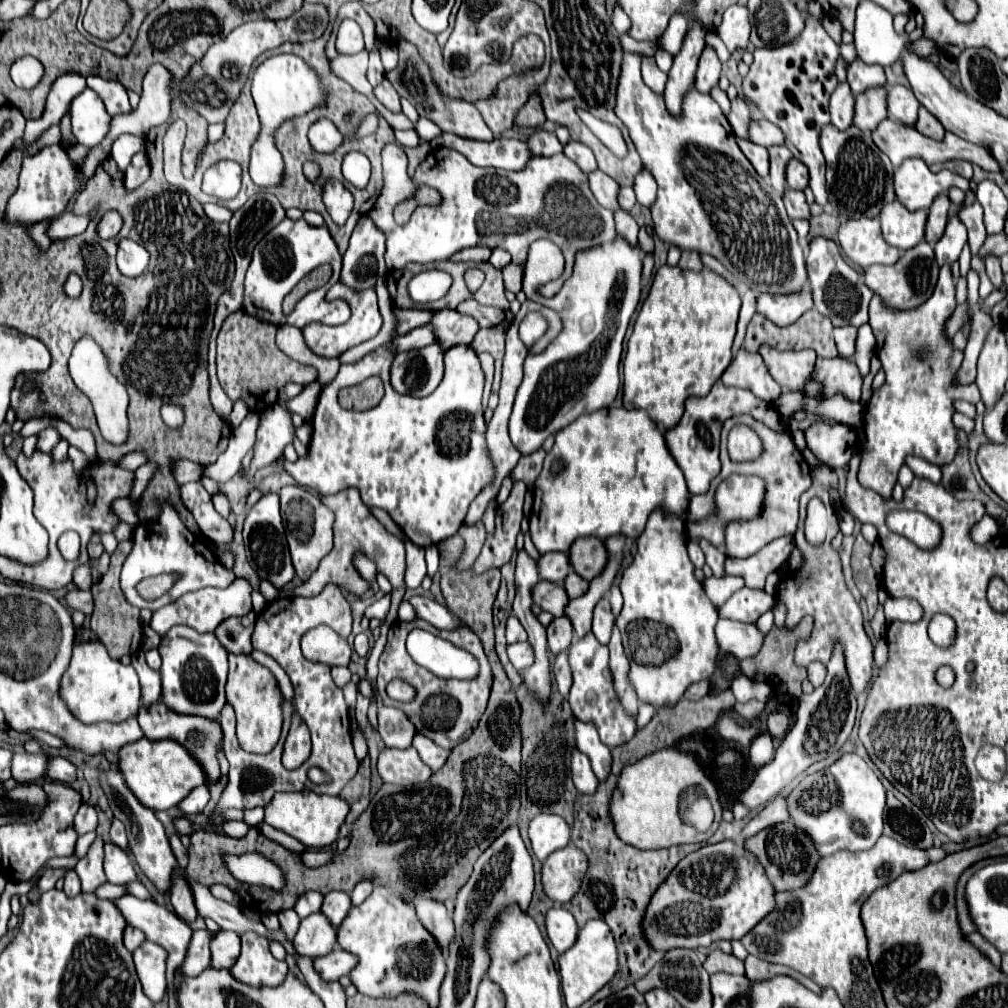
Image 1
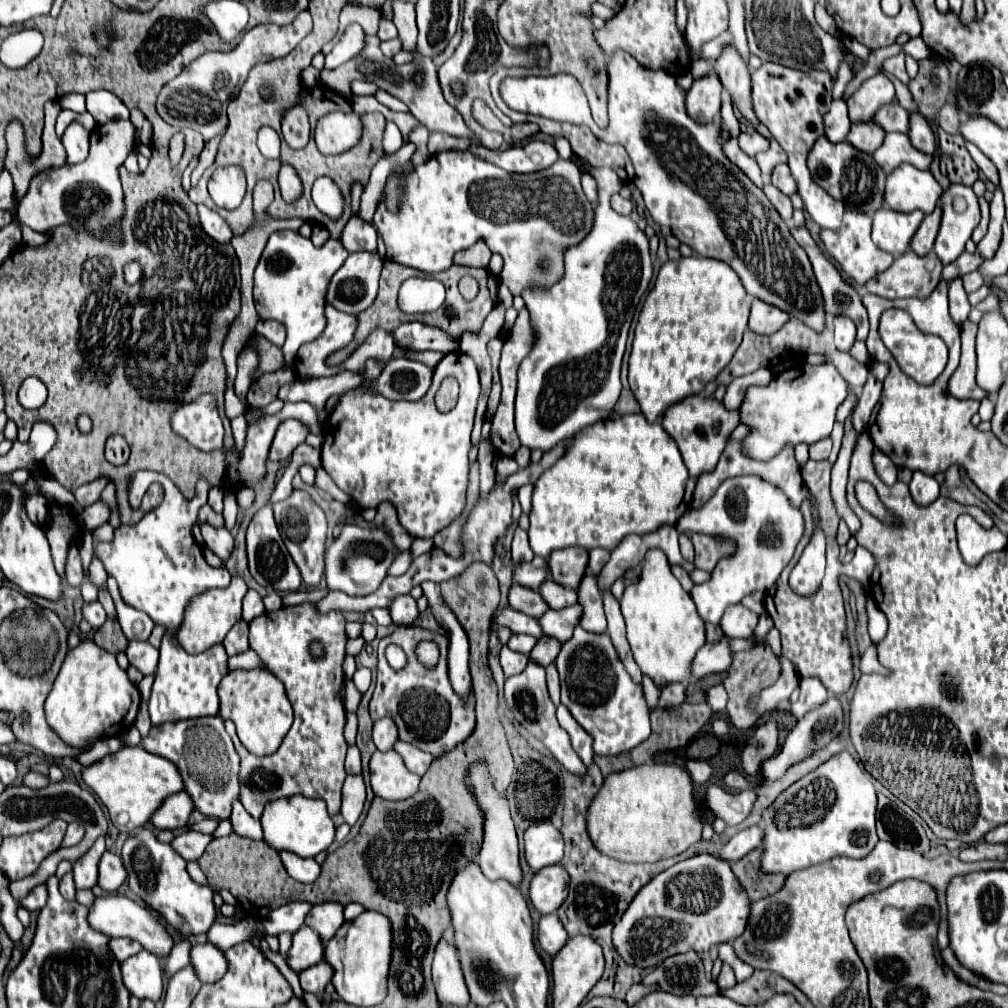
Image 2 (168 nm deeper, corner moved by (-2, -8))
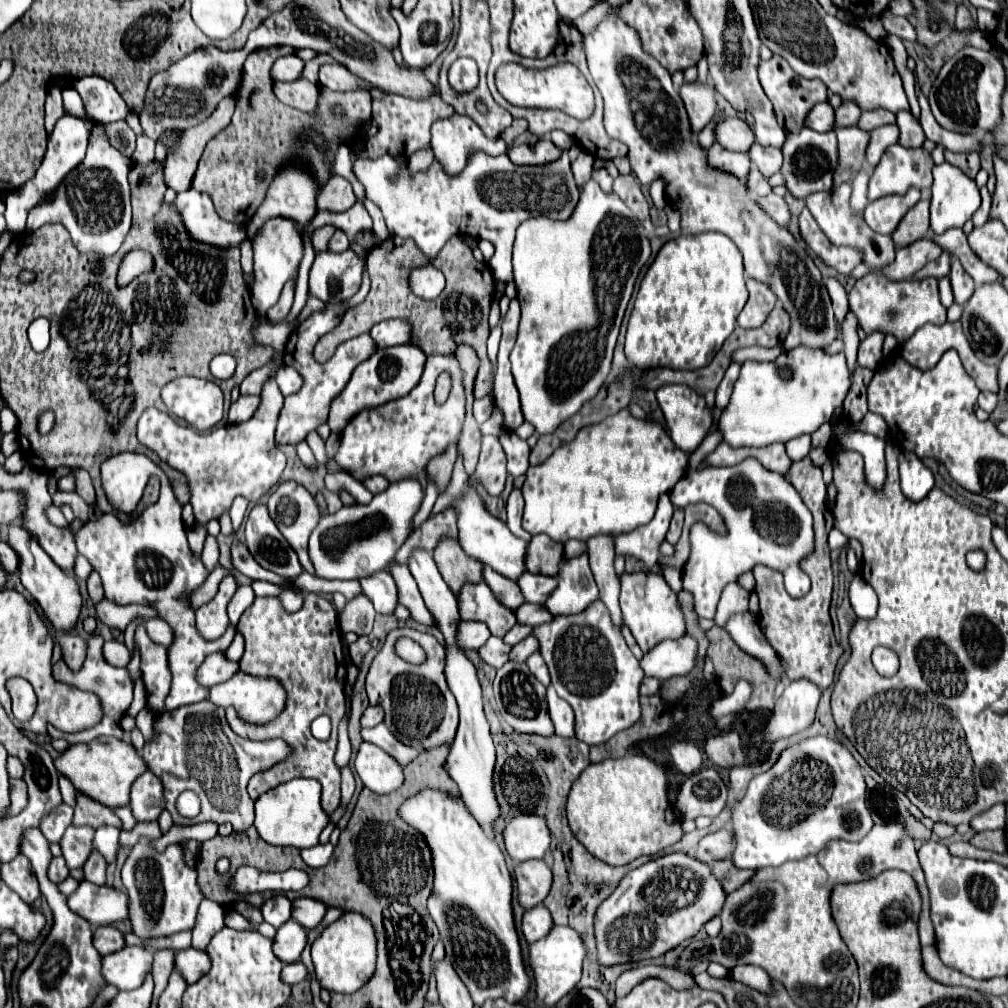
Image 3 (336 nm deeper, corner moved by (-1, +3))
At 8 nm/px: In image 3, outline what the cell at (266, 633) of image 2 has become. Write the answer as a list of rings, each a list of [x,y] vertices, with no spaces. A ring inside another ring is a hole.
[[[306,594],[304,606],[298,612],[288,614],[288,612],[284,612],[284,608],[278,602],[278,598],[274,598],[274,596],[256,598],[252,602],[252,606],[246,608],[244,614],[240,616],[240,622],[238,622],[236,630],[244,636],[244,642],[246,642],[244,656],[238,662],[240,664],[240,672],[246,672],[246,674],[252,674],[252,676],[272,676],[272,678],[280,680],[280,684],[284,684],[284,688],[286,688],[286,706],[284,706],[284,712],[276,720],[270,720],[268,724],[246,722],[244,718],[238,716],[232,706],[229,706],[225,709],[228,724],[242,738],[248,738],[248,740],[282,738],[282,740],[286,740],[294,748],[292,756],[289,756],[284,762],[280,762],[274,768],[270,768],[266,772],[260,772],[260,774],[250,778],[250,784],[248,784],[250,798],[256,800],[264,792],[268,792],[268,790],[276,788],[278,784],[284,784],[284,782],[288,782],[292,778],[314,778],[314,780],[318,780],[322,784],[322,808],[324,808],[324,812],[332,814],[338,808],[338,804],[340,804],[340,770],[334,764],[334,752],[336,752],[336,744],[338,744],[336,730],[338,730],[338,722],[348,712],[346,698],[344,698],[346,662],[344,662],[344,656],[342,656],[342,640],[340,640],[342,634],[338,630],[336,610],[334,610],[332,602],[324,600],[320,594]],[[322,714],[330,716],[330,720],[332,720],[332,736],[326,742],[320,742],[320,740],[316,740],[310,734],[312,720],[322,716]]]

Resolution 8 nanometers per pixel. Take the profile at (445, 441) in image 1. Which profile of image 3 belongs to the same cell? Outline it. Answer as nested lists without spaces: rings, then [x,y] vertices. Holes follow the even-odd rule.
[[[428,356],[424,364],[424,374],[416,388],[404,398],[390,400],[374,410],[358,412],[348,426],[342,430],[340,450],[334,456],[334,462],[352,472],[354,478],[362,480],[366,476],[382,474],[390,482],[416,478],[426,486],[426,464],[432,456],[440,454],[450,442],[458,442],[458,434],[464,422],[464,388],[462,388],[462,372],[458,368],[458,360],[454,356]],[[448,372],[452,378],[452,388],[448,400],[438,406],[434,402],[432,390],[436,378]]]

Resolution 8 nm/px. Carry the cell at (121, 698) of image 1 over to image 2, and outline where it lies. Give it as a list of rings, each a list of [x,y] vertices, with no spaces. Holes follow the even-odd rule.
[[[81,641],[63,661],[49,699],[45,701],[45,713],[53,731],[57,731],[65,743],[79,747],[99,735],[121,735],[135,723],[139,703],[141,693],[117,665],[117,659],[93,641]]]

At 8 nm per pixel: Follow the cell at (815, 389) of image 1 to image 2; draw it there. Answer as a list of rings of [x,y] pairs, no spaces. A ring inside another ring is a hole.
[[[797,363],[781,371],[779,375],[775,375],[767,387],[749,387],[745,401],[741,405],[741,421],[751,427],[751,433],[743,439],[745,453],[751,455],[753,459],[767,461],[773,455],[777,455],[785,443],[811,445],[823,437],[829,437],[833,423],[835,423],[835,411],[845,401],[845,397],[847,397],[847,383],[831,363],[821,363],[821,365]]]

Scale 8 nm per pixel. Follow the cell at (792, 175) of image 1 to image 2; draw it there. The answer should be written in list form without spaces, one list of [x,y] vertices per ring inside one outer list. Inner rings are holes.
[[[777,165],[775,171],[773,171],[773,177],[771,177],[773,185],[777,185],[779,191],[783,191],[785,195],[793,195],[797,193],[797,183],[789,171],[789,165]]]

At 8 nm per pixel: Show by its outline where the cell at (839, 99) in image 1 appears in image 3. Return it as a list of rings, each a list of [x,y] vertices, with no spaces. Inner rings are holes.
[[[822,102],[822,104],[816,104],[812,108],[812,112],[808,112],[808,118],[806,118],[806,126],[816,130],[816,132],[828,132],[832,130],[834,126],[834,110],[828,102]]]

